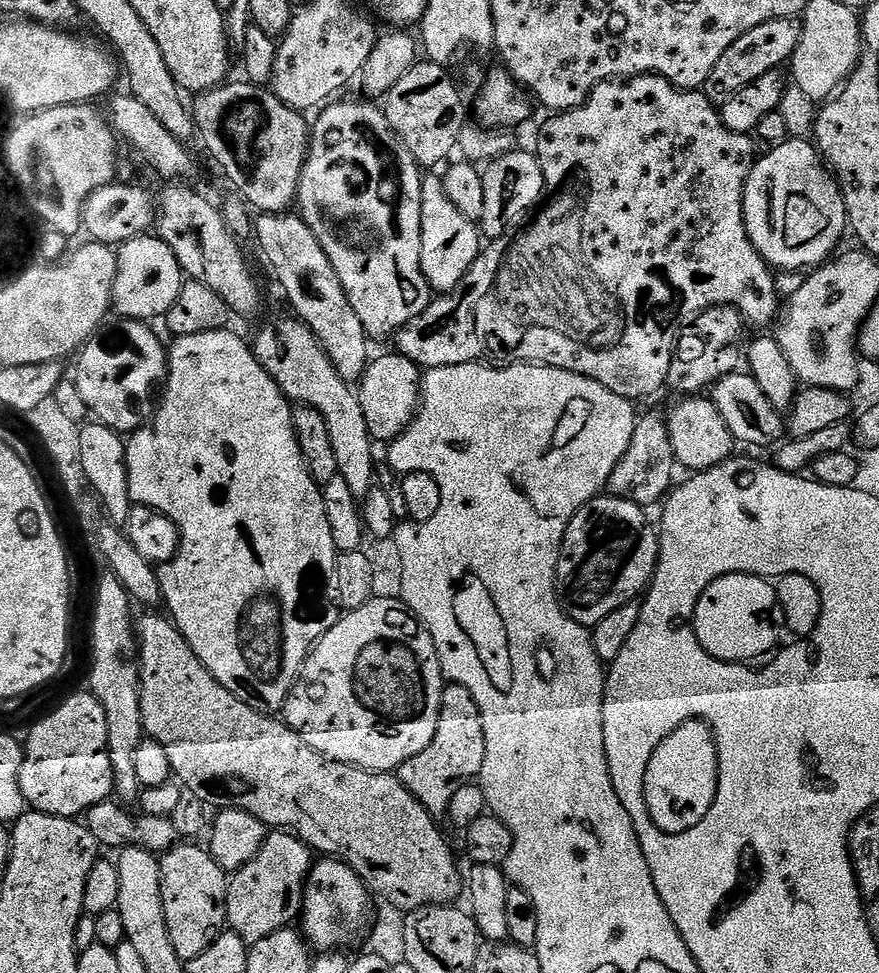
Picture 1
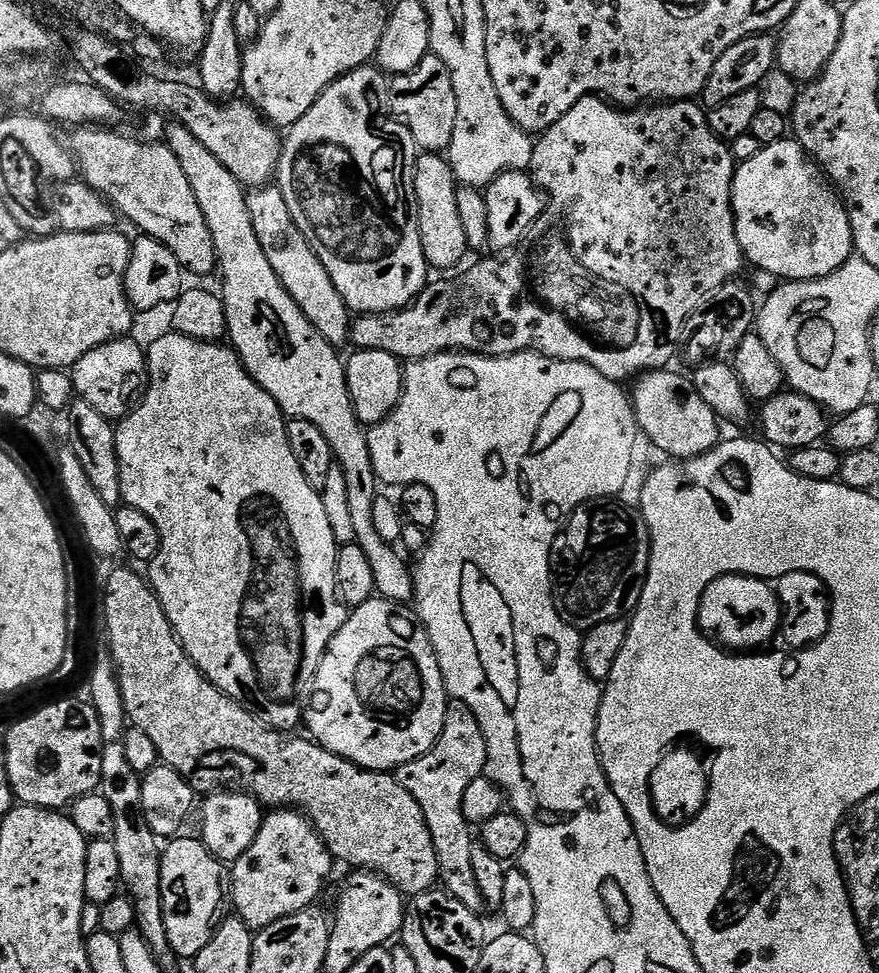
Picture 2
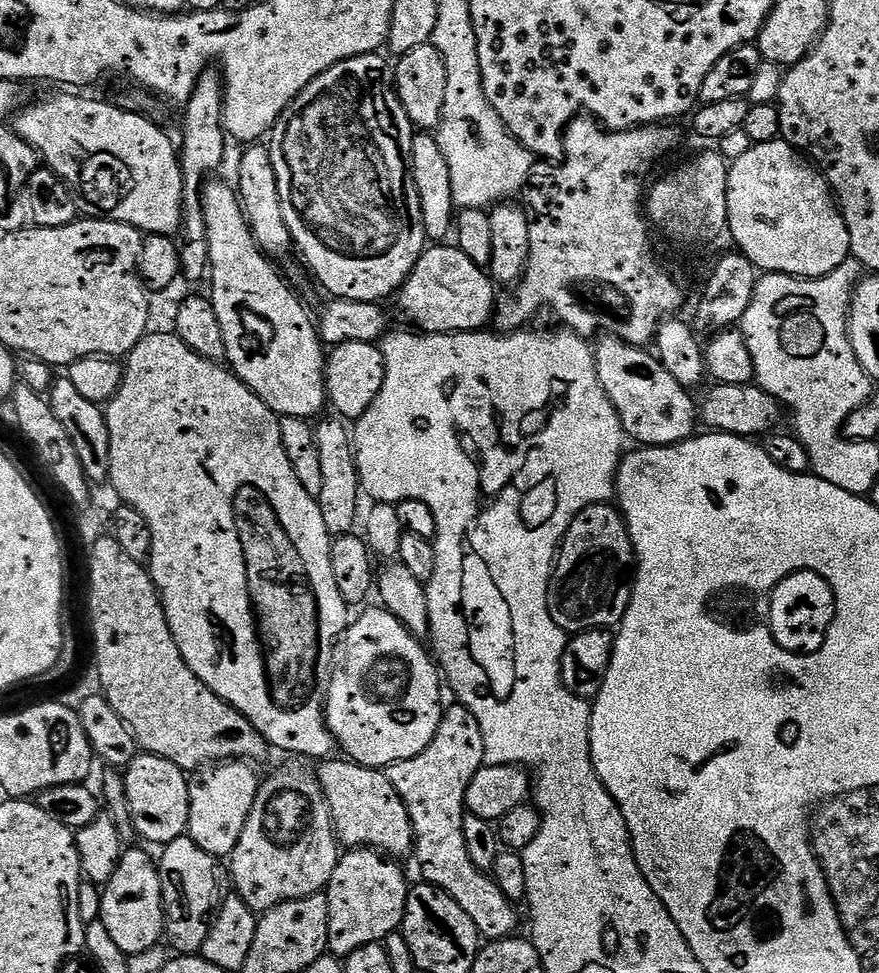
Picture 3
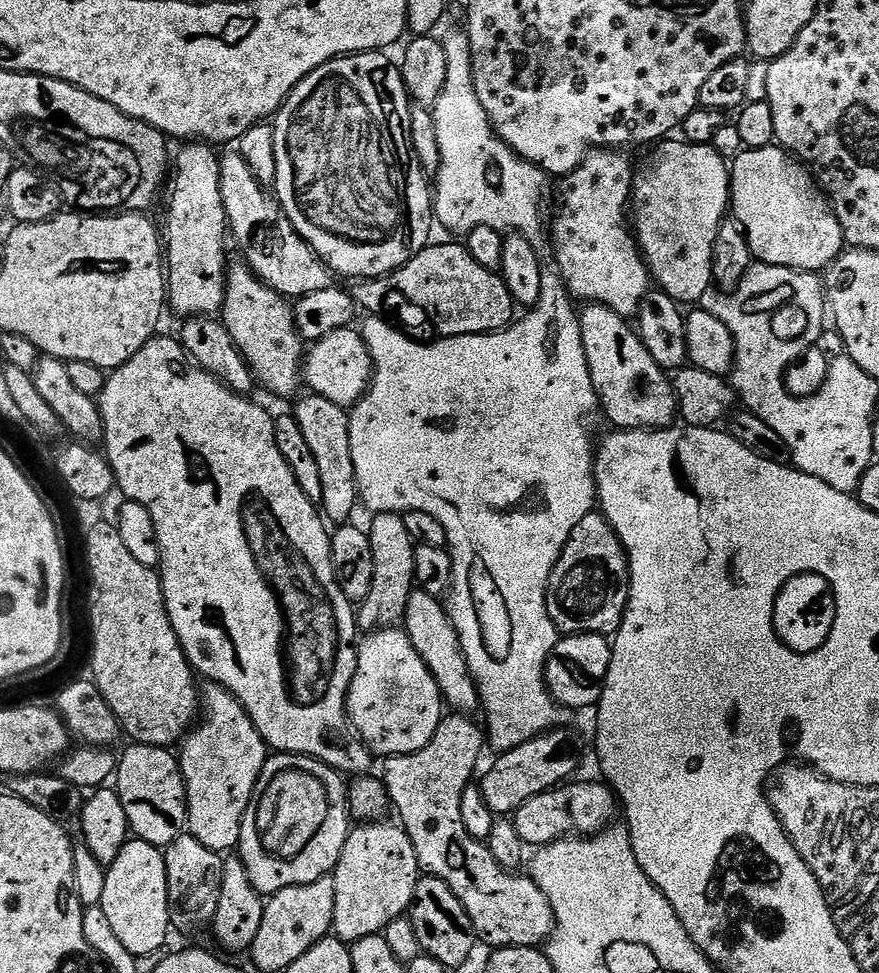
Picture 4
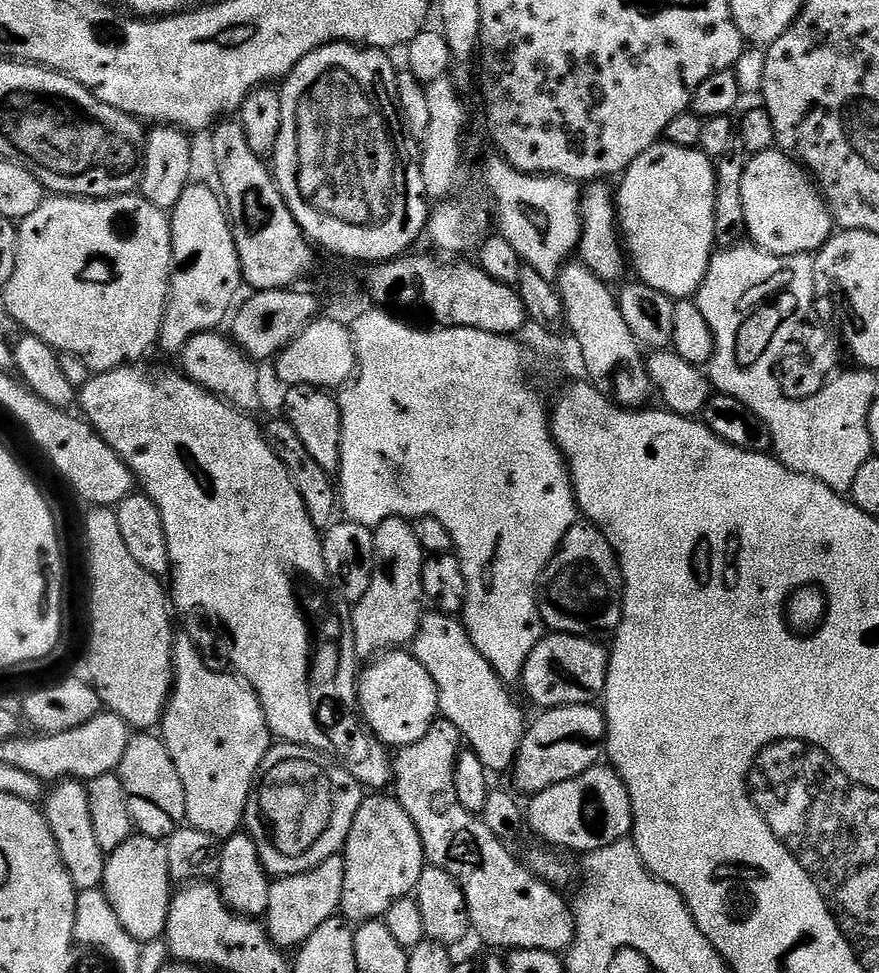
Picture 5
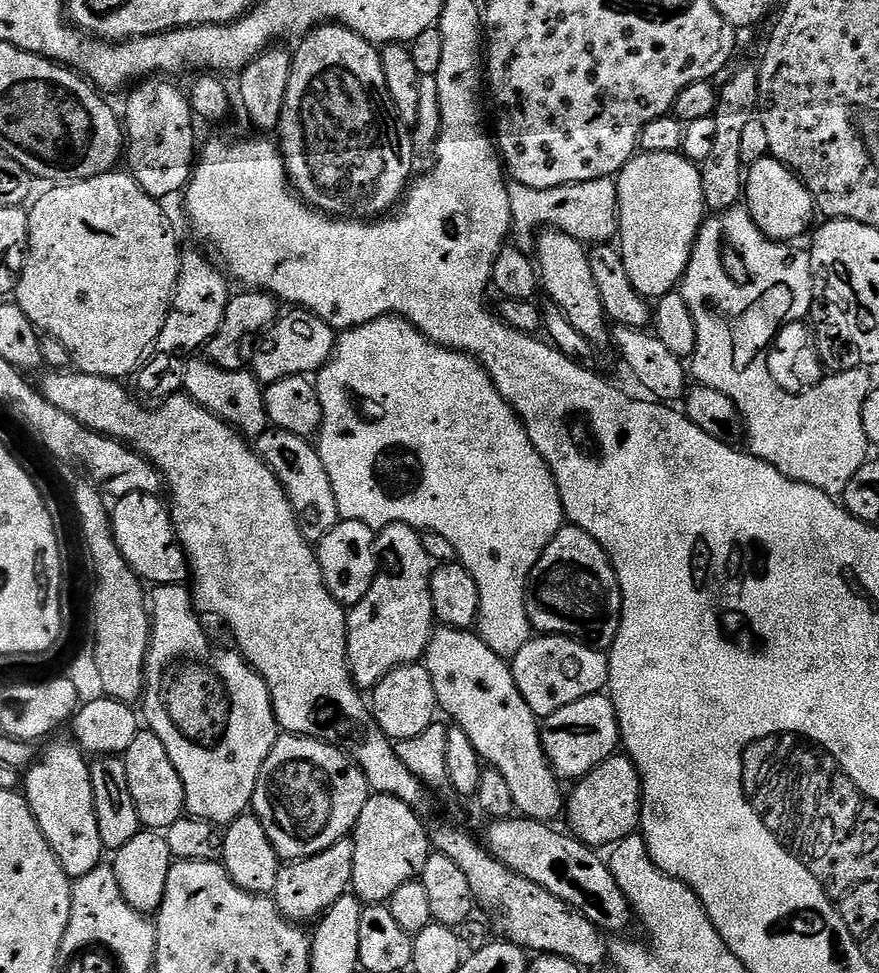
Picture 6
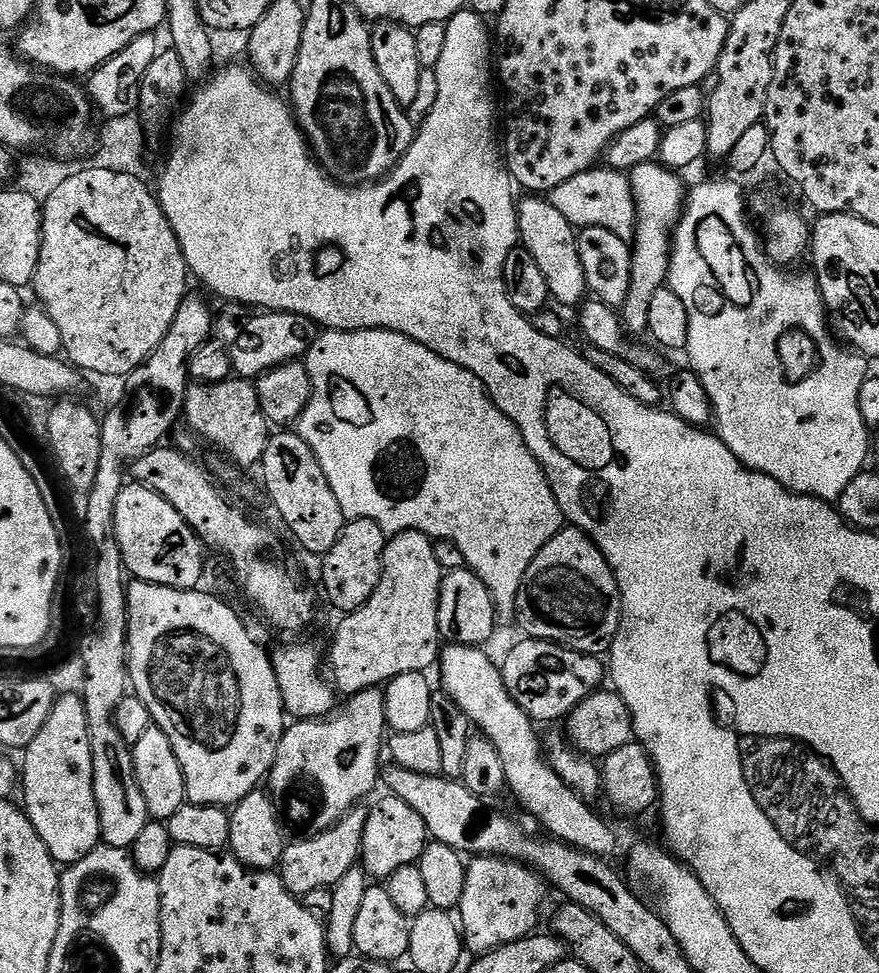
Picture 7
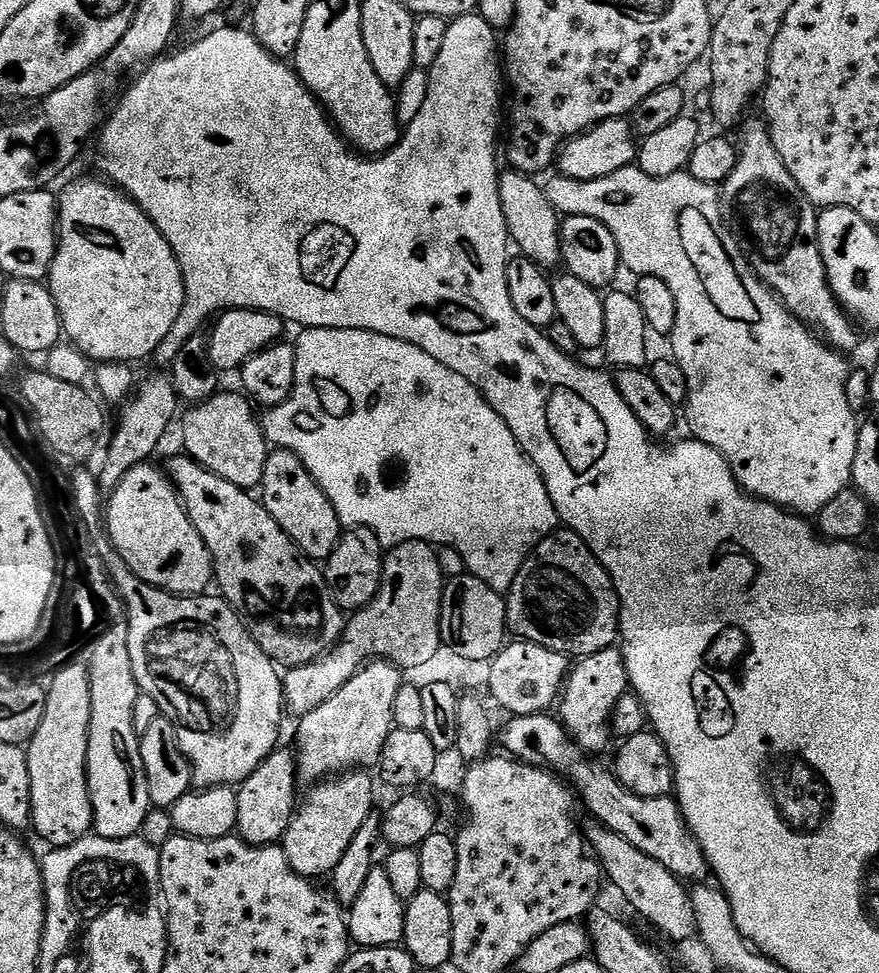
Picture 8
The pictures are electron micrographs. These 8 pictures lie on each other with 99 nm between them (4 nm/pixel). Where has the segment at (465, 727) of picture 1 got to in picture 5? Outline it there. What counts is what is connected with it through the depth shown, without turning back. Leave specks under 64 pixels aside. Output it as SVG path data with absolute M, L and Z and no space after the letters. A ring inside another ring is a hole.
M438 718L430 726L430 730L426 730L426 734L418 738L418 742L405 748L395 749L392 756L391 787L402 810L410 814L410 822L414 822L422 838L425 861L433 868L446 870L446 874L450 874L450 878L458 882L466 898L471 931L475 935L477 932L492 947L492 950L541 948L557 954L567 953L573 938L576 937L576 919L572 916L571 903L567 899L564 901L560 897L563 895L557 889L551 888L546 881L541 880L531 867L524 865L523 868L508 853L509 845L495 836L477 813L468 812L466 806L458 802L458 793L454 791L454 772L461 751L462 737L458 726L454 726L454 722Z

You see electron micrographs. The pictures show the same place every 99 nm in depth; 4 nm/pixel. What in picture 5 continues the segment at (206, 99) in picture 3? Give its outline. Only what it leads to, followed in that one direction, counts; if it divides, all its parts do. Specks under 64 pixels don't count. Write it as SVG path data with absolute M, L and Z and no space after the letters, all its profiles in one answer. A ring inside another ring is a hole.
M190 183L177 204L171 208L170 219L172 221L172 277L168 283L168 305L162 318L158 348L166 355L176 358L194 334L217 331L221 327L220 323L224 319L224 323L229 319L237 303L236 295L239 294L240 288L242 289L242 277L232 226L228 223L224 201L215 187L207 188L204 184Z

